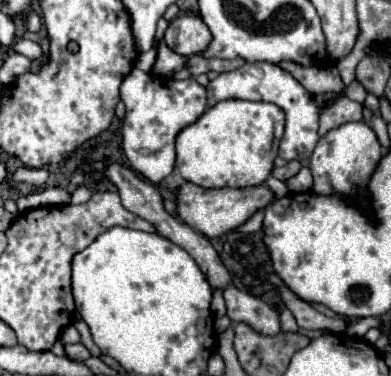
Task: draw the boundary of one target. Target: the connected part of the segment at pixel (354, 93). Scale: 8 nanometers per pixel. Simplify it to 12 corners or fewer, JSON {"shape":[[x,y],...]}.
{"shape":[[351,82],[345,96],[355,102],[365,102],[365,88],[361,82]]}

